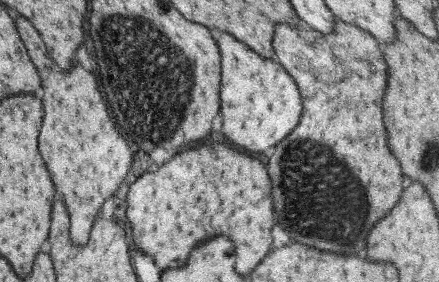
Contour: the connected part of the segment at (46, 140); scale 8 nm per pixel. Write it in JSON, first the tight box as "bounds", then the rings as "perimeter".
{"bounds":[16,17,132,245],"perimeter":[[[18,17],[16,27],[42,79],[44,123],[40,133],[40,153],[48,171],[52,173],[56,191],[66,203],[72,243],[86,245],[98,211],[102,209],[104,201],[120,189],[130,171],[132,151],[126,139],[116,131],[116,125],[106,111],[106,103],[98,91],[96,77],[80,65],[72,67],[70,73],[64,73],[48,57],[46,45],[30,21]]]}

